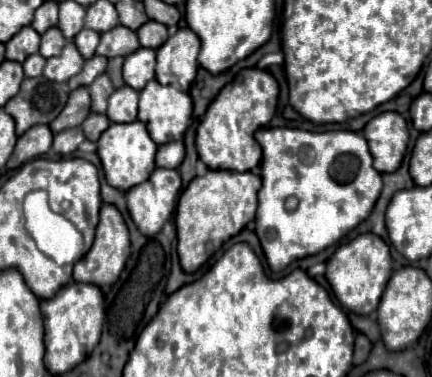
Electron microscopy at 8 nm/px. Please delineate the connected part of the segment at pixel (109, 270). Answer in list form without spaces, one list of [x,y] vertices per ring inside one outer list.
[[[103,205],[101,207],[101,219],[99,219],[99,225],[97,225],[97,231],[95,231],[95,241],[93,241],[89,253],[75,263],[73,279],[75,281],[93,283],[97,287],[113,285],[117,281],[117,277],[121,275],[127,257],[129,257],[129,231],[127,231],[127,223],[125,223],[123,215],[119,213],[119,209],[115,205]]]

